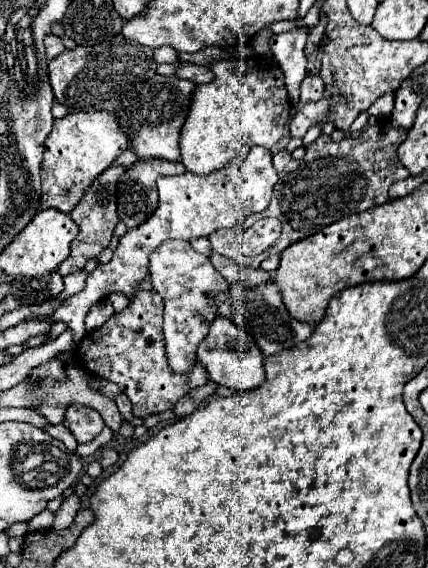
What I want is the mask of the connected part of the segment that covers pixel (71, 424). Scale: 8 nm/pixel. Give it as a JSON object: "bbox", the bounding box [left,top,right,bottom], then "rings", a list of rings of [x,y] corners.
{"bbox":[64,404,104,444],"rings":[[[74,404],[66,412],[64,426],[74,434],[78,444],[86,444],[86,442],[92,442],[100,434],[104,420],[98,416],[96,410],[82,404]]]}

